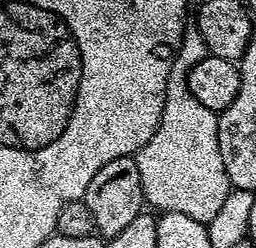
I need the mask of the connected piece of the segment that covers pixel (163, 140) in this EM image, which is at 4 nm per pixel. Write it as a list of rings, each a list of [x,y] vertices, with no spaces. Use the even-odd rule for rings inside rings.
[[[187,28],[168,79],[162,122],[136,154],[145,204],[155,205],[150,207],[162,213],[180,211],[180,215],[192,215],[192,219],[203,223],[209,223],[224,207],[232,188],[228,171],[224,171],[224,159],[220,159],[218,113],[196,99],[188,80],[191,71],[206,56],[206,44],[198,28]]]

